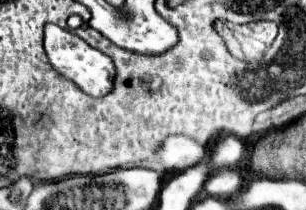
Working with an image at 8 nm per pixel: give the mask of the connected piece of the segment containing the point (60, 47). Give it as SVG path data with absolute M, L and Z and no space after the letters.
M47 24L45 26L45 52L47 52L49 64L53 66L53 70L57 70L67 80L75 82L89 96L105 96L107 90L113 88L115 66L113 66L111 58L105 56L103 52L91 48L87 42L83 42L79 36L71 34L69 30L63 30L55 24Z

